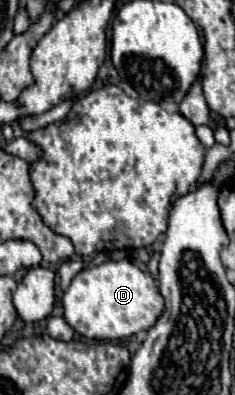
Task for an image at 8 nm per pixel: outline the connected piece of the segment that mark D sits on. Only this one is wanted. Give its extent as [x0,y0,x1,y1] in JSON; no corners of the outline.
[63,258,165,340]

